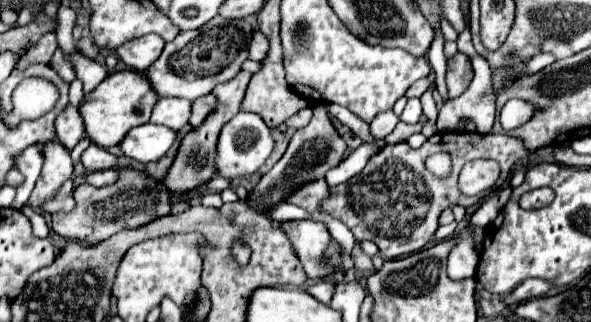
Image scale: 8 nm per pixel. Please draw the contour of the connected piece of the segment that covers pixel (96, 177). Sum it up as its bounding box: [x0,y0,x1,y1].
[87,169,115,187]

